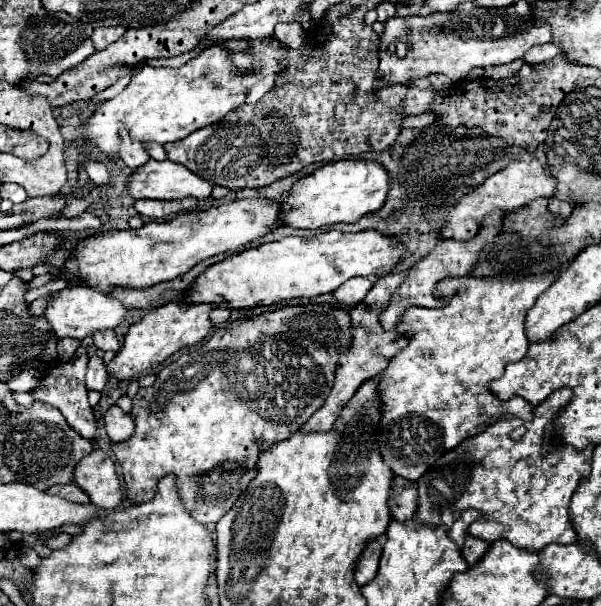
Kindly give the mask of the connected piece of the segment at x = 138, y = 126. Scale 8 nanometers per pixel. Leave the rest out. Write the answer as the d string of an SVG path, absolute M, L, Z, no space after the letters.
M275 37L269 41L249 41L249 53L251 53L251 69L239 69L231 63L231 53L223 47L223 45L213 45L205 51L201 51L195 59L191 59L189 63L185 63L179 69L169 69L169 67L143 67L133 79L131 83L123 89L121 95L117 95L111 101L105 101L95 115L91 115L87 119L87 125L83 127L87 131L89 137L89 145L101 149L103 153L117 153L119 147L119 127L125 125L131 133L133 139L145 143L145 141L153 141L153 143L171 143L171 141L179 141L185 139L189 133L203 129L207 125L213 125L217 121L221 121L229 111L241 107L243 103L257 103L267 91L271 91L275 87L275 79L279 73L283 73L287 69L287 45L283 45L281 41L277 41Z

